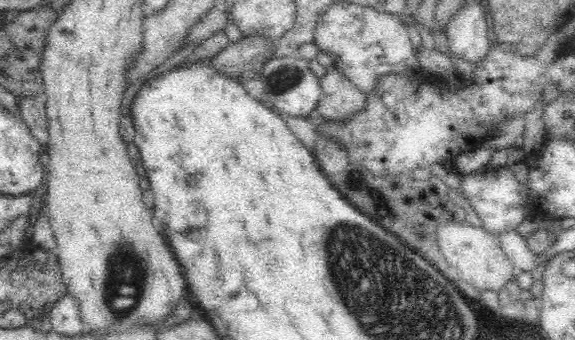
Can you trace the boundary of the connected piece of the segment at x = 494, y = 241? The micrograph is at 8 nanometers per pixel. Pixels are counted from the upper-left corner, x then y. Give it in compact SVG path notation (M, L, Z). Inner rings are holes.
M457 222L438 224L436 245L443 253L443 260L457 271L457 274L451 274L449 279L451 281L463 279L479 292L499 292L509 282L508 280L513 279L517 274L513 263L503 252L499 239L481 227Z

